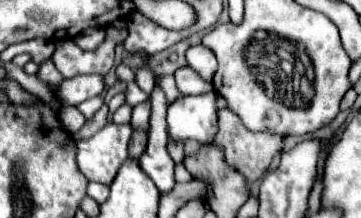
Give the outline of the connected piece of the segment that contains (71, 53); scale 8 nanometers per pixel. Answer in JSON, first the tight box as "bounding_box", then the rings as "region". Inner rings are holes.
{"bounding_box":[52,28,126,78],"region":[[[106,28],[106,40],[98,50],[84,52],[72,40],[64,40],[56,44],[52,54],[54,66],[64,78],[74,78],[82,74],[106,74],[114,66],[114,46],[126,38],[126,30],[118,32],[114,28]]]}

